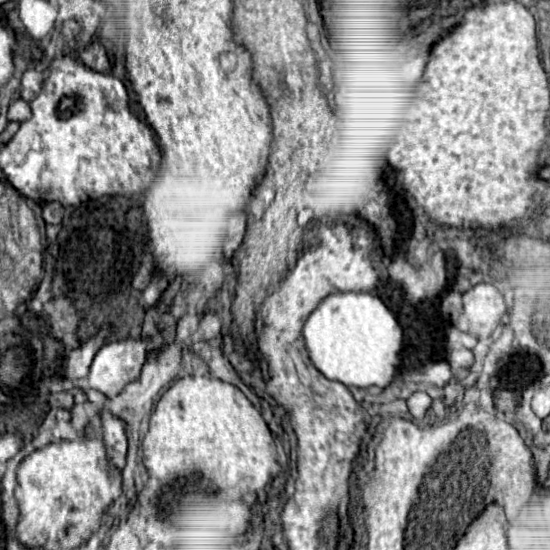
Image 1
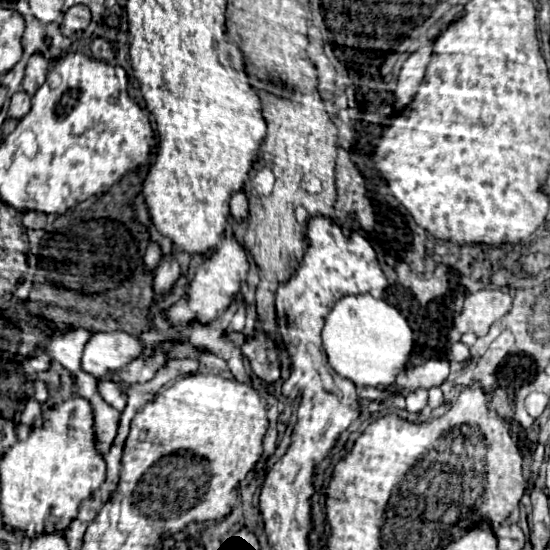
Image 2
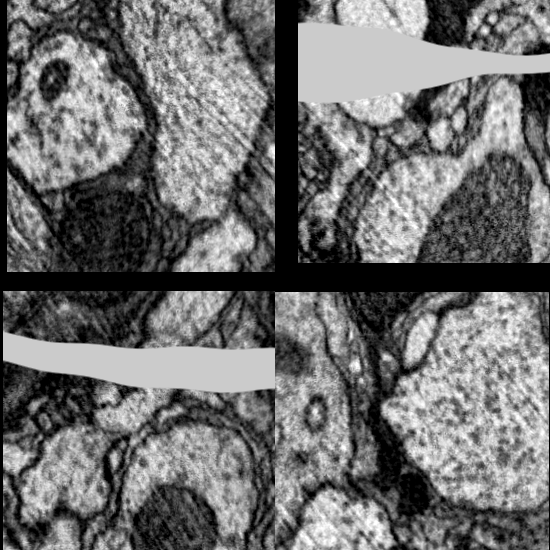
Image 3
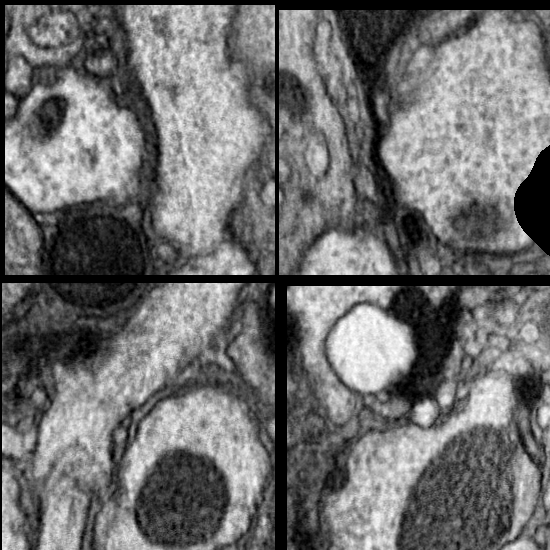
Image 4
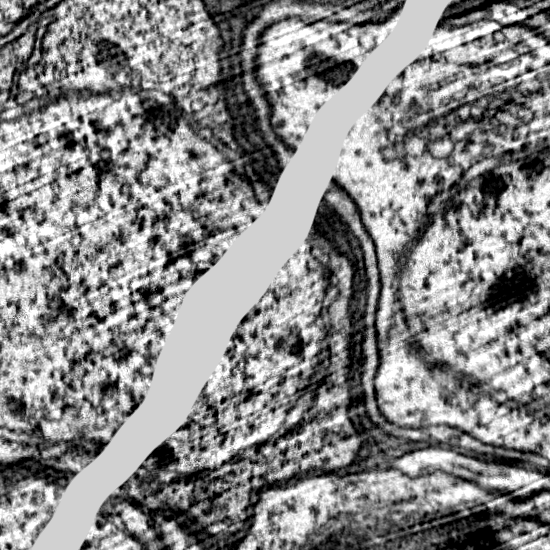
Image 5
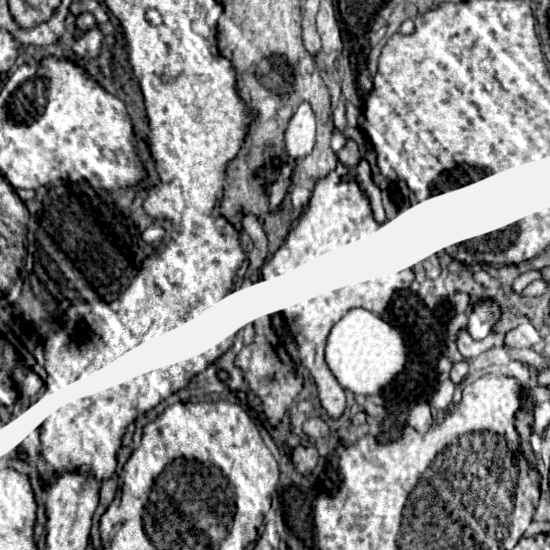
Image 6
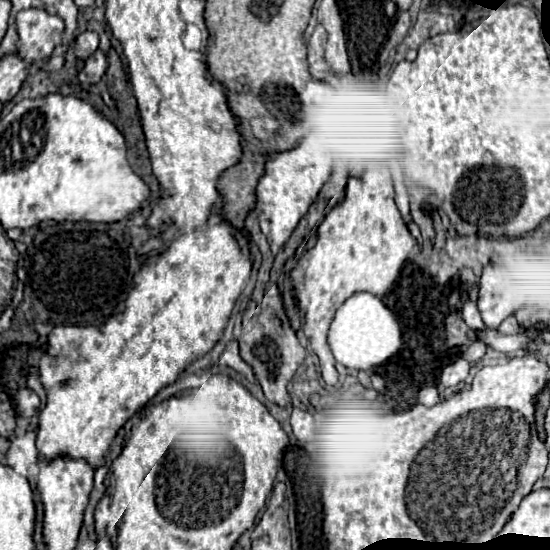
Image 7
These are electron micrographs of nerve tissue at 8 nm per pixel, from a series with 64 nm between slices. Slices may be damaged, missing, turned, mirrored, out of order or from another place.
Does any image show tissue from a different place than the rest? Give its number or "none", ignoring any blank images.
5

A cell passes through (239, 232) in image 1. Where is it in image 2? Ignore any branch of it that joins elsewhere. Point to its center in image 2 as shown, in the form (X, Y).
(239, 210)

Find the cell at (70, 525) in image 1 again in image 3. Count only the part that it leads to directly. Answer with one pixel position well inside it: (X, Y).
(72, 476)

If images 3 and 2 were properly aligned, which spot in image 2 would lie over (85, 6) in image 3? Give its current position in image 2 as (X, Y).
(97, 30)

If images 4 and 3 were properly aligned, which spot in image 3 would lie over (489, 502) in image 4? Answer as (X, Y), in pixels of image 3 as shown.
(510, 236)

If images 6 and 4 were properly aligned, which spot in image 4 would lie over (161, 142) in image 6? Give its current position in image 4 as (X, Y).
(169, 153)

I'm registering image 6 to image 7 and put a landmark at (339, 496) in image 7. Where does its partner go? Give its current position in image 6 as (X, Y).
(331, 537)

